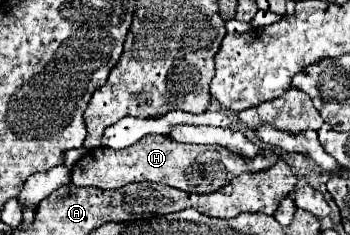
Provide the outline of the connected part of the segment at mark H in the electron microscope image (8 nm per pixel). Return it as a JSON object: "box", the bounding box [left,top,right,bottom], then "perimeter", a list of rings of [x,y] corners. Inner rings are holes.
{"box":[72,135,280,193],"perimeter":[[[144,135],[134,145],[114,151],[110,147],[92,149],[72,167],[72,183],[78,187],[98,187],[98,189],[118,189],[128,183],[162,183],[176,187],[186,193],[214,193],[220,187],[228,185],[240,173],[260,173],[274,167],[280,161],[280,155],[272,149],[264,149],[258,157],[240,157],[220,145],[186,145],[178,143],[166,135]],[[190,167],[202,167],[188,171]]]}

